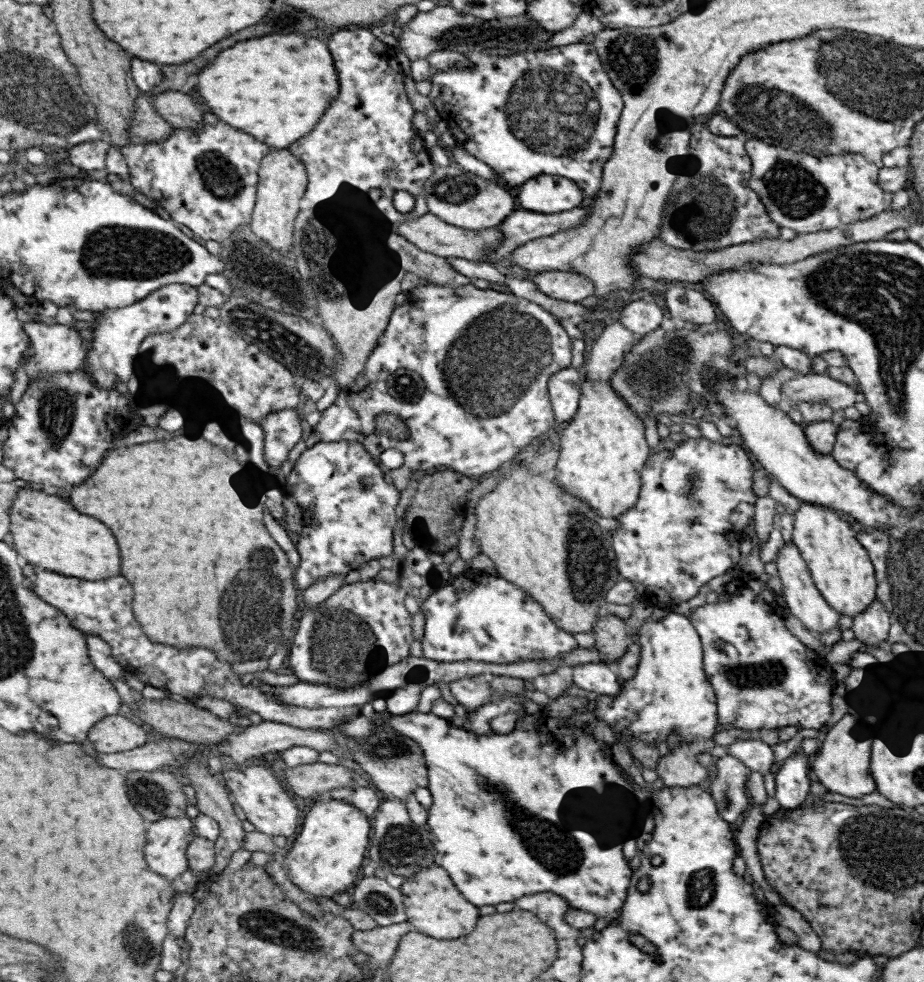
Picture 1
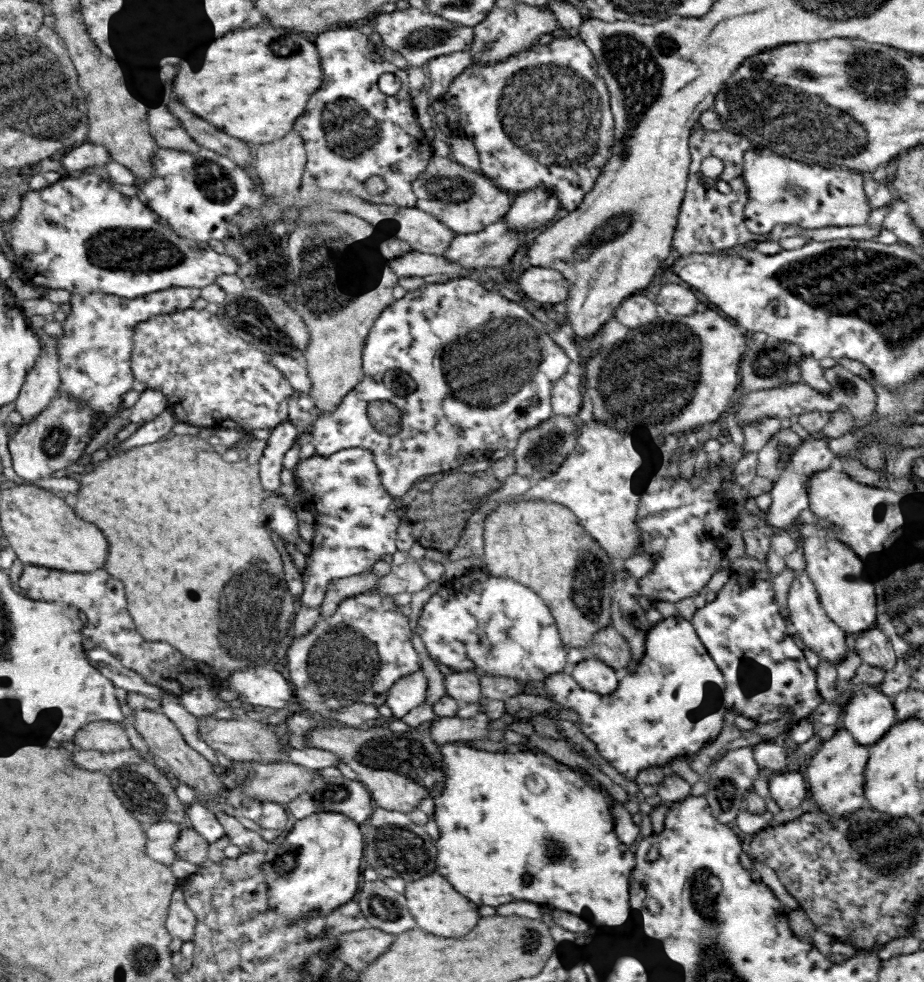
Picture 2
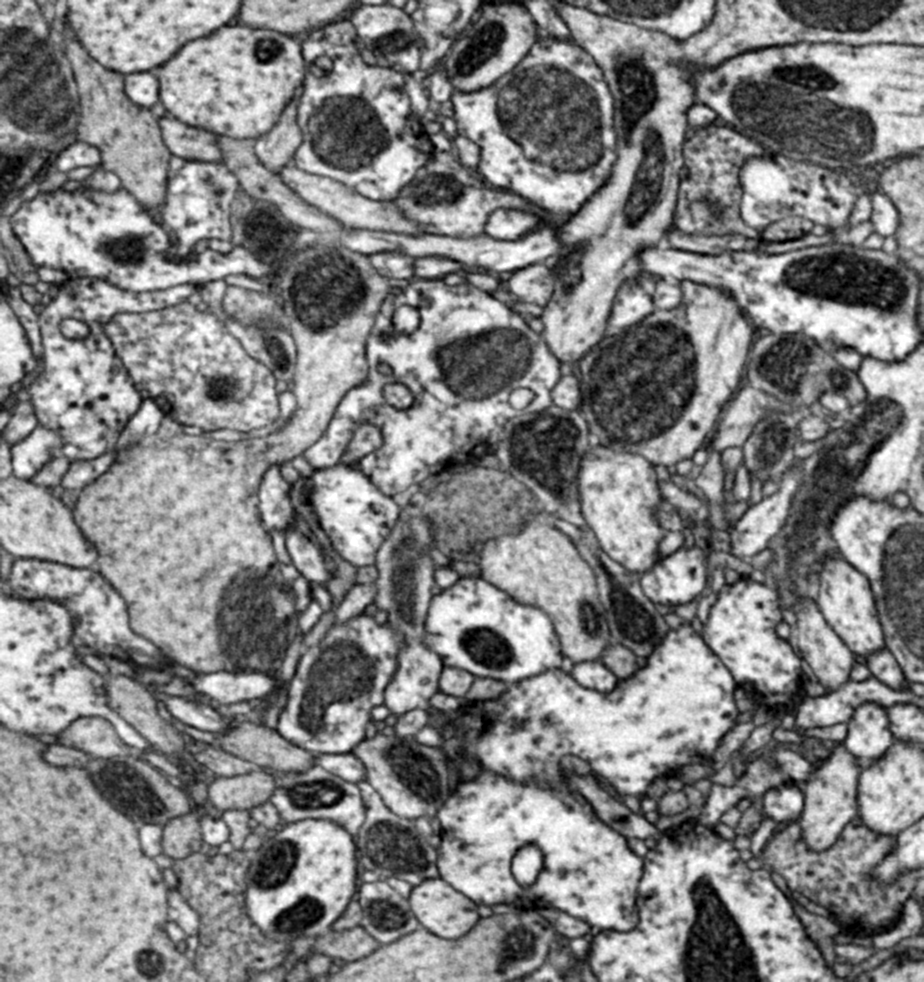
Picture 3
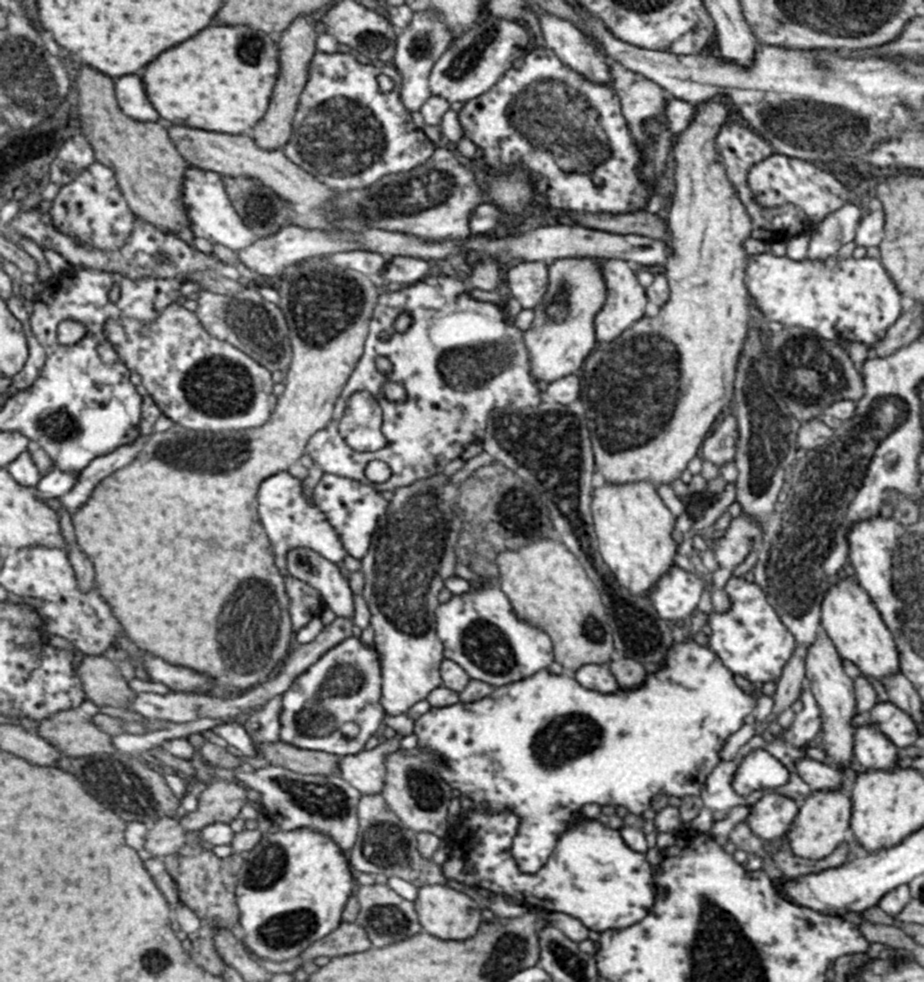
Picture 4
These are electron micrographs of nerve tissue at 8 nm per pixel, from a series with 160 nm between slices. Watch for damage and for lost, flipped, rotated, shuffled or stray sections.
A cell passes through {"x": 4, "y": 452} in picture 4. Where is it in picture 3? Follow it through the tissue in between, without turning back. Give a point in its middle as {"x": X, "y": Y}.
{"x": 25, "y": 420}

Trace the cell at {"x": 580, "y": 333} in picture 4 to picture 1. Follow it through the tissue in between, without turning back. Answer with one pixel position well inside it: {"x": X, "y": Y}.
{"x": 667, "y": 75}

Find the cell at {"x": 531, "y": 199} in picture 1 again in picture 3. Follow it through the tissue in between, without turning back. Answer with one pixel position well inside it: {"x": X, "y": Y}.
{"x": 503, "y": 224}

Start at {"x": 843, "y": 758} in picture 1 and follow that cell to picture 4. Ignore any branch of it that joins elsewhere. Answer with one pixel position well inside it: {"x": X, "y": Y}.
{"x": 820, "y": 824}

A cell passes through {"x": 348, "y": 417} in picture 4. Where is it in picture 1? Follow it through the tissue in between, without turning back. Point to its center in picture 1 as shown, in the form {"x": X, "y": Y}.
{"x": 353, "y": 519}

